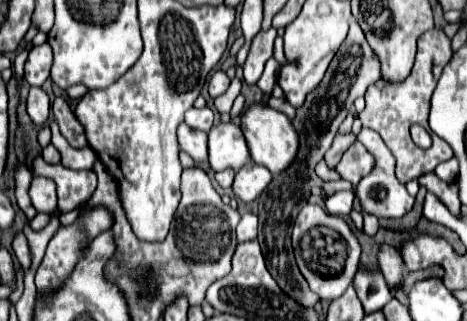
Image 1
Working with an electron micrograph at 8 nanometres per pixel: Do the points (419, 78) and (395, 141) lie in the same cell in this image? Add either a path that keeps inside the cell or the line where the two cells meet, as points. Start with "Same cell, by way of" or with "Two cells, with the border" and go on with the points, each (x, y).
Same cell, by way of (398, 122)

